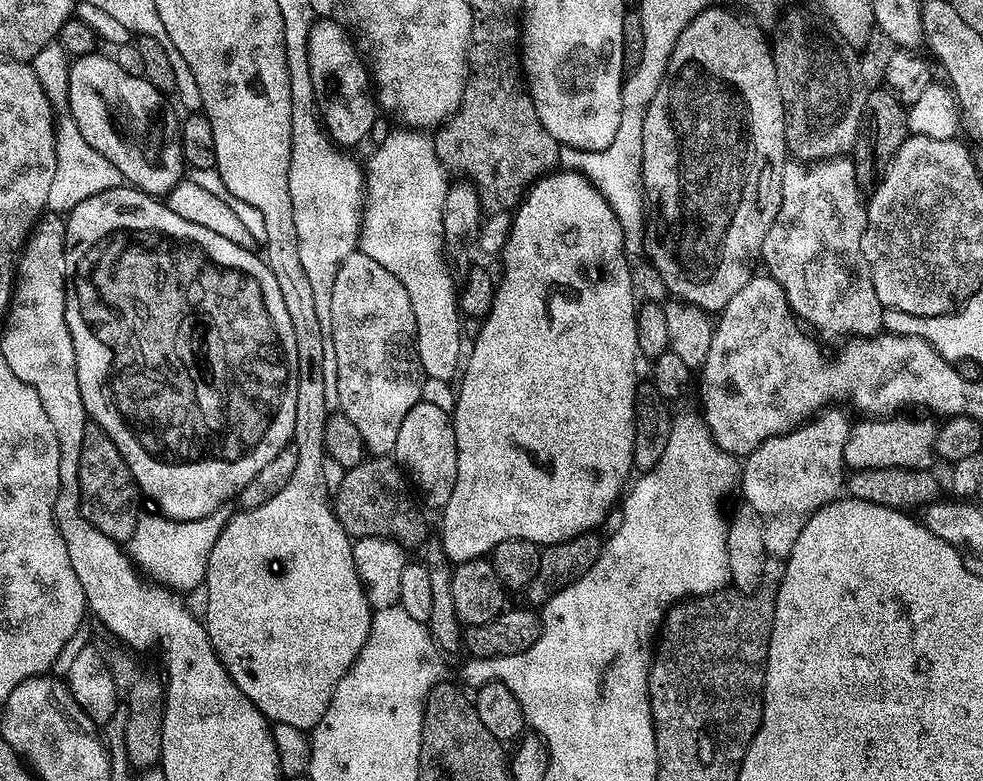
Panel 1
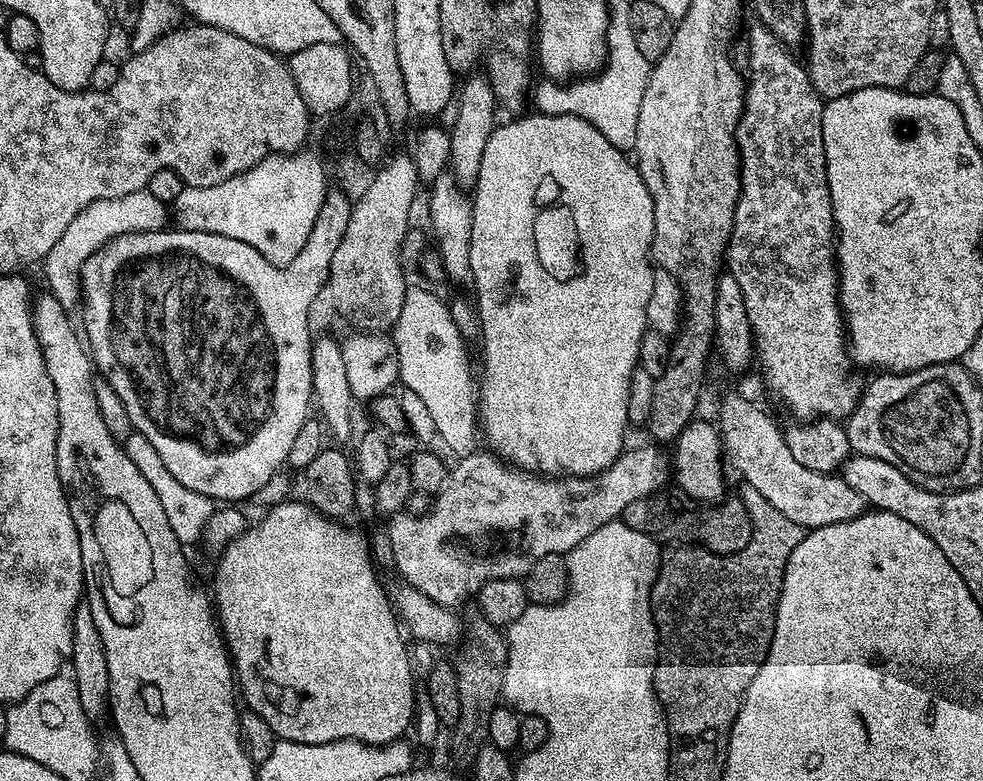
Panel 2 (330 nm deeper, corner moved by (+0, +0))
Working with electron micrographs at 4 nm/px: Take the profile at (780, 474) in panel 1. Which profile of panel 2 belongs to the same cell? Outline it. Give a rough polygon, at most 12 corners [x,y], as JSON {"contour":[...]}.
{"contour":[[748,32],[726,268],[768,388],[847,418],[825,101]]}

